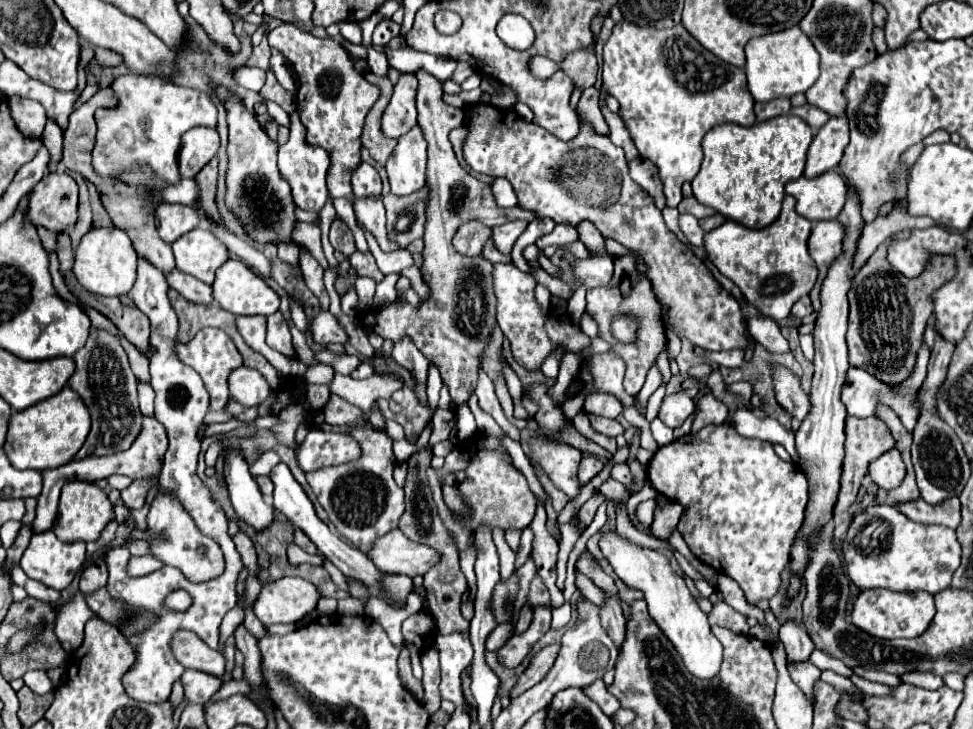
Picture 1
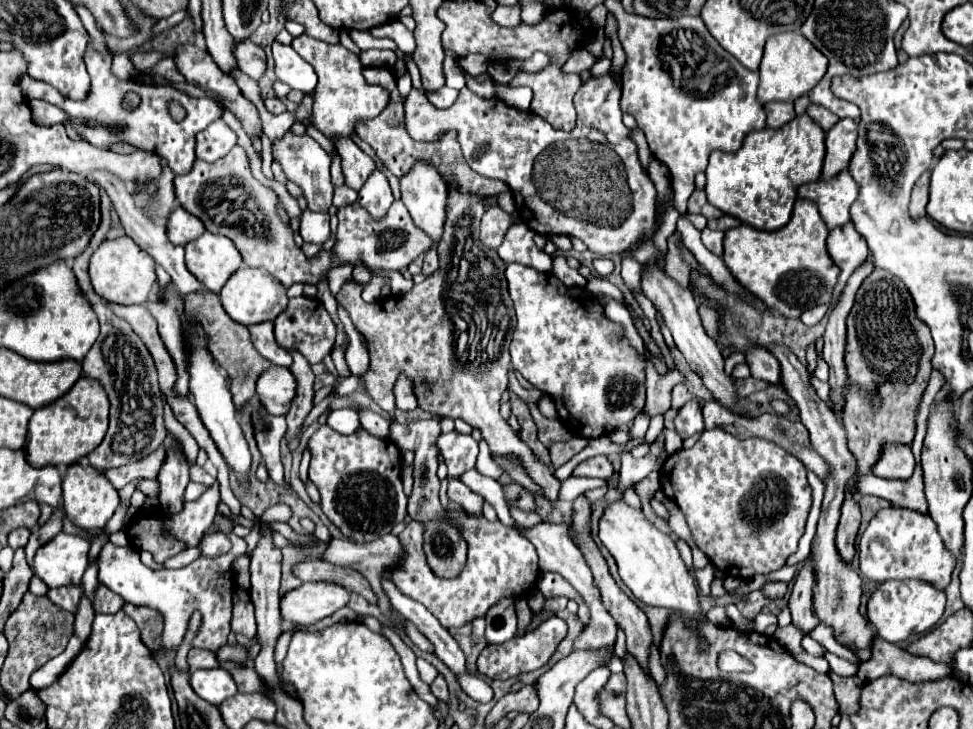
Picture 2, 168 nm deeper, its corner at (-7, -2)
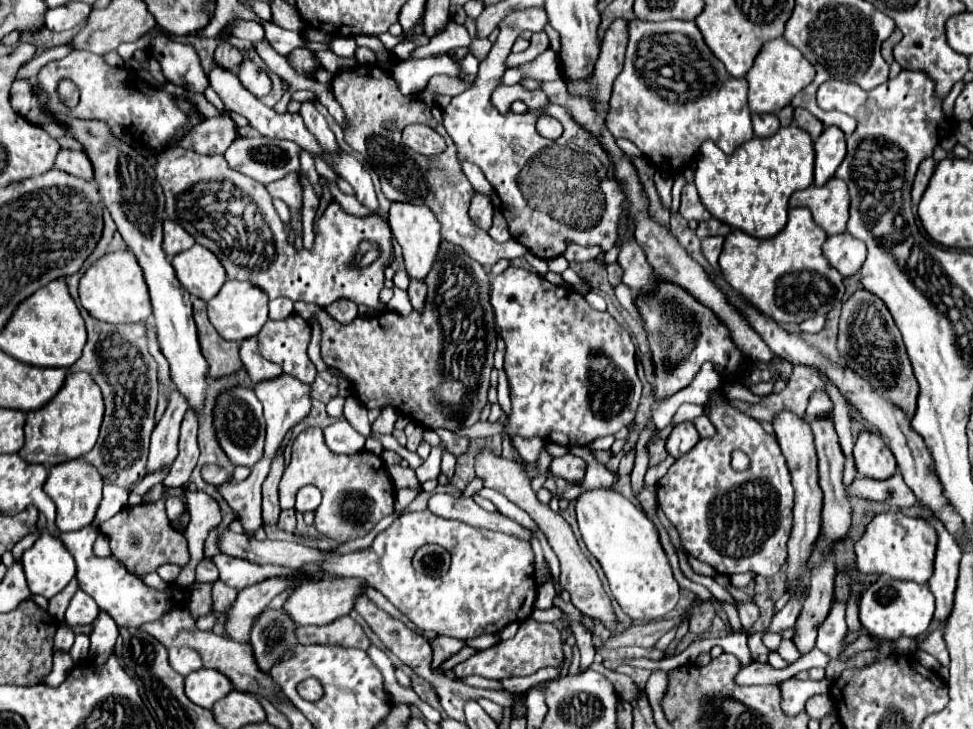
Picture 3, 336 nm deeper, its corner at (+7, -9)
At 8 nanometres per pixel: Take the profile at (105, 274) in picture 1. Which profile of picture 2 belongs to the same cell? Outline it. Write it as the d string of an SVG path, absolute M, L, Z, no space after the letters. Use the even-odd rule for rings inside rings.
M129 236L105 240L89 260L89 276L95 292L115 304L143 304L155 284L155 260L143 252Z

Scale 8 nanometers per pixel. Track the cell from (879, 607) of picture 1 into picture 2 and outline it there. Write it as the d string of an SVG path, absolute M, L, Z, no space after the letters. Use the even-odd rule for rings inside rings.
M887 580L883 582L867 602L867 618L875 626L875 632L887 642L903 642L913 634L931 630L945 610L945 592L933 588L921 580Z

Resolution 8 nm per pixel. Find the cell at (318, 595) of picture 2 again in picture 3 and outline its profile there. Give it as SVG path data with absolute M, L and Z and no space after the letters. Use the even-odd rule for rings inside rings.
M355 577L319 579L319 581L301 583L299 587L293 589L293 593L285 601L283 609L287 611L287 615L297 625L327 625L327 623L333 623L339 617L349 615L351 609L353 609L353 603L357 599L357 595L363 595L365 587L367 587L367 583L363 579L355 579Z

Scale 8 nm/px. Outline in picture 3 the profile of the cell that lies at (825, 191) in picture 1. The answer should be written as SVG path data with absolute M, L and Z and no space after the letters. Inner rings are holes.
M833 177L829 183L817 187L809 185L807 189L795 191L789 199L789 207L807 207L813 213L813 219L829 235L839 235L847 227L849 219L849 193L847 185Z

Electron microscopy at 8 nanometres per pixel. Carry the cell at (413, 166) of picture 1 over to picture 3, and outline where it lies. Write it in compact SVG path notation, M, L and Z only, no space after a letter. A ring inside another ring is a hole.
M391 203L389 209L389 223L395 239L399 241L403 249L405 259L405 271L411 279L425 279L425 275L431 271L439 245L441 245L441 225L437 223L435 215L423 207L423 205L409 205L409 203Z

